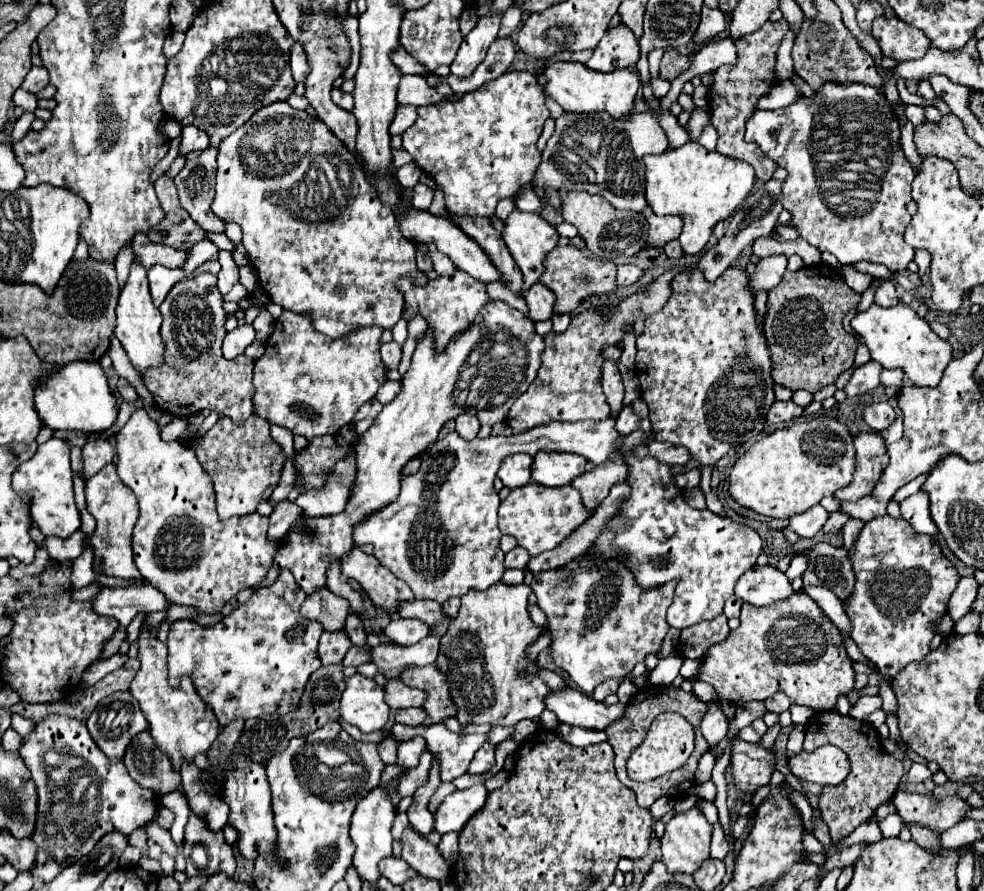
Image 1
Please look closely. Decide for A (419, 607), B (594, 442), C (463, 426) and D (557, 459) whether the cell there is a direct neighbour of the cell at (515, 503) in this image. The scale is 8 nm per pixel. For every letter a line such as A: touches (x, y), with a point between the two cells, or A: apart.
A: apart
B: touches (497, 519)
C: apart
D: touches (549, 486)

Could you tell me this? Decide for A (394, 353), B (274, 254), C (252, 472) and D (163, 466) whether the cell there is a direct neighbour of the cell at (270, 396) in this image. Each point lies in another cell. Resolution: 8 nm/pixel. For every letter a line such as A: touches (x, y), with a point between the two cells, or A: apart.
A: touches (381, 358)
B: touches (326, 334)
C: touches (261, 418)
D: apart

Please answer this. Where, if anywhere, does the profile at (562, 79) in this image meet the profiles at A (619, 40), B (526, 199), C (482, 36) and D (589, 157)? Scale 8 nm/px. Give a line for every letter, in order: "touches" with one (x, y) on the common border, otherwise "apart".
A: touches (608, 71)
B: apart
C: apart
D: touches (598, 113)

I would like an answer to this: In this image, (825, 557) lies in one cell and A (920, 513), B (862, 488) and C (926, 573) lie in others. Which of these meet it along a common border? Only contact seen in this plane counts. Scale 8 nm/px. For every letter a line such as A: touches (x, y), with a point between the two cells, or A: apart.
A: apart
B: apart
C: touches (854, 576)

